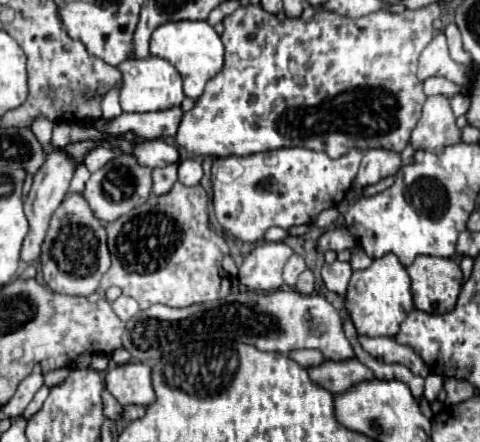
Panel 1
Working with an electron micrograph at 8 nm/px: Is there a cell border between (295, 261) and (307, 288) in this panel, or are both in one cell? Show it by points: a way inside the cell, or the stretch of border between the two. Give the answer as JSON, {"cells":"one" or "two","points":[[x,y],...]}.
{"cells":"two","points":[[294,289],[298,277],[307,269]]}

